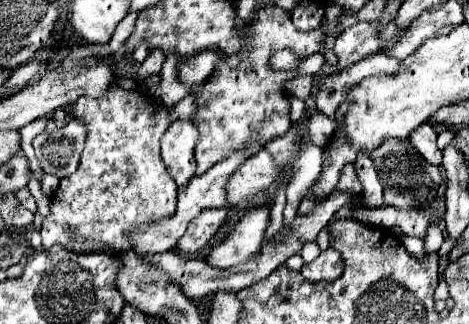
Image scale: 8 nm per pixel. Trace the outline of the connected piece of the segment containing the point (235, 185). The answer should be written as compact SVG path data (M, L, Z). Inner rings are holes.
M265 148L257 154L253 154L227 180L229 206L237 206L243 198L249 198L255 192L269 188L273 182L277 182L279 174L281 174L281 170L275 166L273 156L269 152L265 152Z

